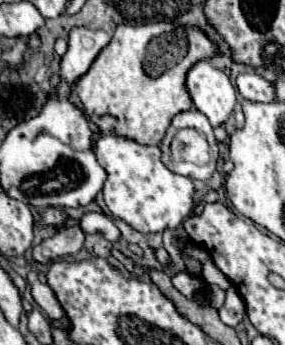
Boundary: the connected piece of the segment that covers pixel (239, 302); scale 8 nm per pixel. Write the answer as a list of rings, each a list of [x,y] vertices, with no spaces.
[[[237,288],[227,290],[227,298],[225,304],[219,308],[219,316],[225,324],[239,324],[245,318],[245,302]]]

